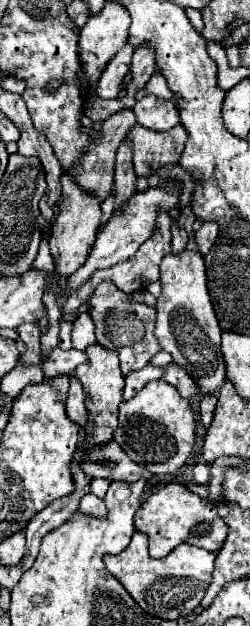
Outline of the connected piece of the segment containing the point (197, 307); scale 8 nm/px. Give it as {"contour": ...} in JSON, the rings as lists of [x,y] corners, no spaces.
{"contour":[[[183,250],[179,254],[169,252],[161,260],[161,296],[157,298],[155,310],[155,336],[165,352],[173,356],[173,362],[187,368],[197,380],[201,394],[209,394],[221,388],[225,382],[225,362],[221,360],[221,328],[217,324],[213,304],[207,292],[205,262],[201,252]]]}

